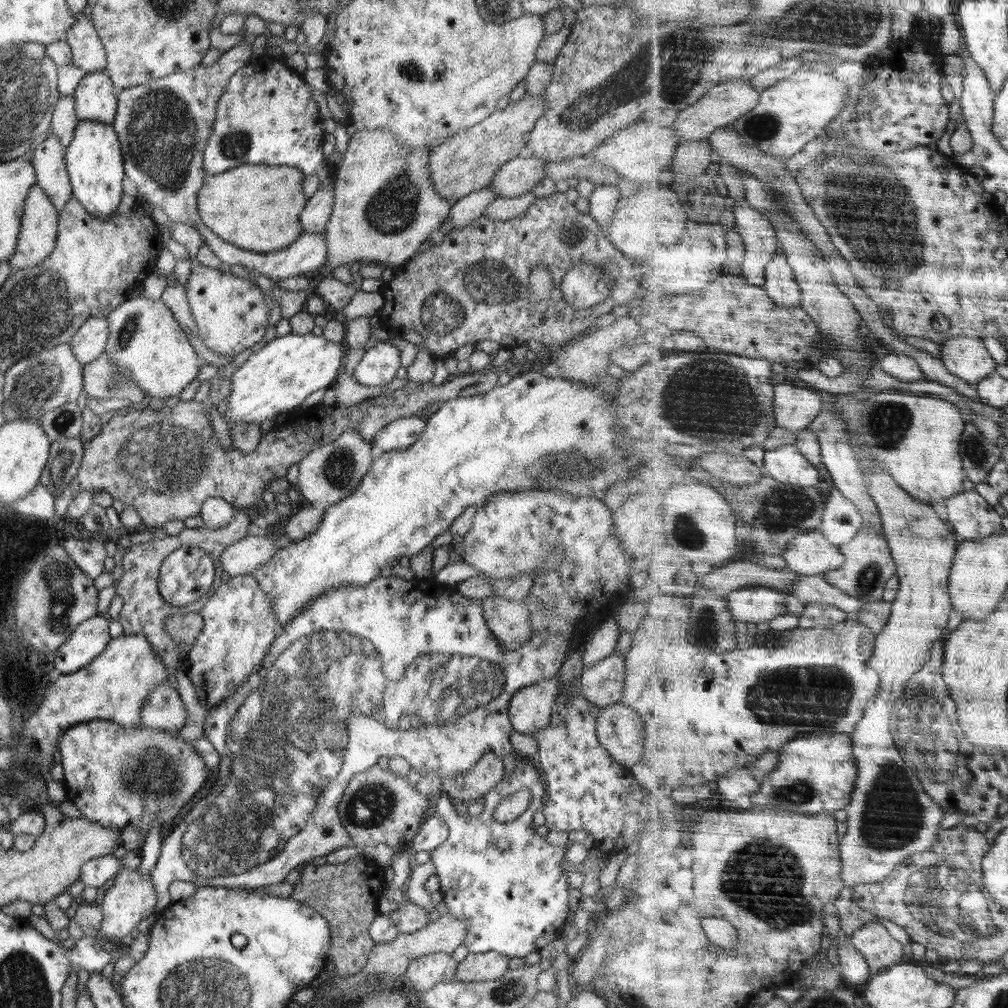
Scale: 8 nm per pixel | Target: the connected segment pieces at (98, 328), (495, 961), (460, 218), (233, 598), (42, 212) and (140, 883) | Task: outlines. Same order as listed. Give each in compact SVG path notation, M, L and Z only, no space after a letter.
M88 318L82 324L69 342L70 350L82 368L101 356L108 337L107 318Z
M494 951L487 953L468 953L458 964L456 980L480 982L498 980L508 969L509 956Z
M490 187L473 190L470 194L459 198L449 212L448 220L452 220L454 225L452 229L461 229L475 218L480 218L494 199L495 192Z
M250 574L230 577L222 583L208 599L200 613L203 616L204 626L188 653L188 673L198 695L199 703L210 710L229 697L254 669L259 669L264 664L263 660L269 646L283 628L277 621L271 598Z
M32 185L28 196L25 198L17 245L14 254L8 260L14 270L36 267L54 250L58 236L58 221L58 211L52 204L51 198L48 198L40 186Z
M120 869L111 886L102 898L100 910L102 912L102 937L119 942L121 938L134 935L136 928L142 920L150 915L157 915L155 911L157 892L153 887L151 875L143 875L138 869Z

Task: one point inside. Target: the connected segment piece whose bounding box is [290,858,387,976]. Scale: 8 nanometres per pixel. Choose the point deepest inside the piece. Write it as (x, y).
(346, 895)

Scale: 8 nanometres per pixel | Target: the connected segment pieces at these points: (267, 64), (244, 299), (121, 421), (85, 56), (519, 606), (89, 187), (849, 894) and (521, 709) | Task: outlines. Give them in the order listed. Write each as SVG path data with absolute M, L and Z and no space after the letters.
M266 54L248 62L232 75L219 98L212 134L203 152L206 174L220 174L243 164L288 165L296 167L304 177L318 175L320 185L330 185L333 188L335 169L322 153L326 133L322 130L322 119L316 104L304 77L286 64Z
M193 263L185 290L199 338L216 354L232 358L265 336L270 308L266 304L266 296L252 281Z
M489 368L484 372L470 371L467 374L457 374L436 386L430 381L423 383L413 391L401 389L381 394L373 399L364 399L358 404L344 406L338 402L331 405L320 403L289 413L282 428L273 428L270 432L262 433L258 446L248 454L244 454L236 447L224 450L213 437L213 428L209 420L207 403L197 401L174 400L159 410L145 408L142 412L135 409L120 411L102 428L94 432L95 438L83 444L83 459L76 476L64 485L55 495L55 514L65 517L66 510L77 494L86 490L92 495L97 492L108 492L113 500L120 500L125 506L136 508L142 522L148 527L162 527L168 520L185 520L190 516L198 516L203 502L207 498L220 497L232 503L236 509L250 507L258 498L262 498L266 484L276 476L286 476L292 464L299 463L311 450L316 450L325 444L334 442L342 434L356 431L364 441L371 443L376 434L380 433L388 424L401 418L414 416L427 404L436 401L447 401L460 397L472 397L492 390L498 380L500 369Z
M80 15L67 30L65 41L73 54L72 63L85 72L104 71L106 51L97 30L86 15Z
M492 595L481 599L483 617L504 650L516 650L530 640L530 606L522 601Z
M79 120L72 140L65 148L65 163L73 197L77 198L94 218L111 217L123 197L122 180L125 175L121 146L112 125Z
M846 886L843 888L840 898L834 903L839 909L841 929L851 938L861 928L868 924L876 923L875 914L858 906L853 899L854 896L855 891L853 891L853 888Z
M558 675L539 680L515 692L507 708L513 730L530 735L544 728L550 722L551 710L558 695Z

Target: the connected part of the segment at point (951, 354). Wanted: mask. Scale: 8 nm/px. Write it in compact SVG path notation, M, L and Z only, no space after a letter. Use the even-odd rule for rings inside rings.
M952 338L948 339L942 347L942 360L948 370L969 383L978 384L992 373L996 373L999 363L982 338Z

